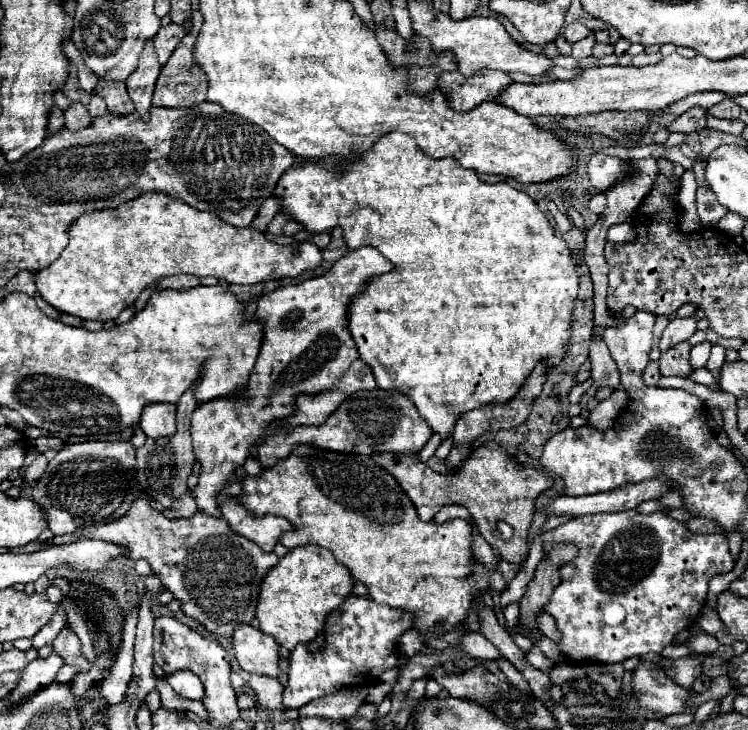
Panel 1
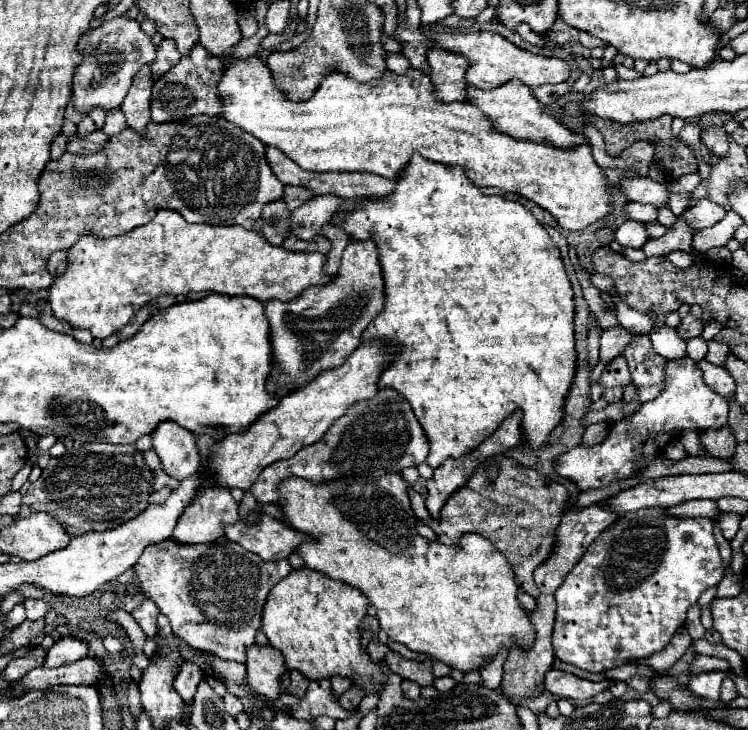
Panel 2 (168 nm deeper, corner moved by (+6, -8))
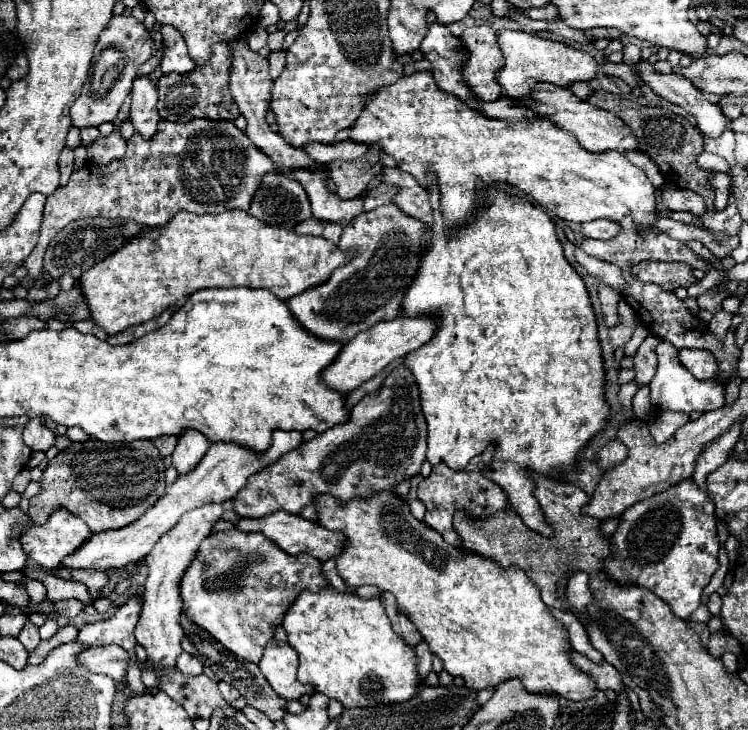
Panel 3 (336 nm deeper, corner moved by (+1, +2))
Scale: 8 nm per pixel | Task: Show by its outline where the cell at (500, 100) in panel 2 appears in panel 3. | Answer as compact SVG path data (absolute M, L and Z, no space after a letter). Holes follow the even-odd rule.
M537 84L533 100L519 100L521 104L529 106L531 110L539 112L543 118L551 120L553 124L557 124L559 128L571 132L579 144L589 150L589 152L607 152L607 150L615 150L615 152L627 152L627 150L637 150L637 140L635 134L631 132L631 128L617 118L615 114L601 110L597 106L587 104L585 100L577 98L569 88L561 88L561 86L553 86L553 84Z

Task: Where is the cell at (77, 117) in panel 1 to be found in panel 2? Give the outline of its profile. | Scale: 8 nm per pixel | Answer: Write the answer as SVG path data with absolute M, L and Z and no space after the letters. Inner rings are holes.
M94 130L92 134L88 136L80 136L80 134L74 134L68 142L68 152L74 152L74 154L90 155L98 150L104 148L108 136L102 132L102 130Z

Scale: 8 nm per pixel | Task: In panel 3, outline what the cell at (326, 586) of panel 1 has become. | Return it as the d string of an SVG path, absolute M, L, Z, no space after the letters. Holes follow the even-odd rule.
M325 588L317 594L305 590L285 612L283 628L287 632L289 644L301 658L299 680L313 684L317 692L341 702L345 708L407 702L417 694L419 686L423 686L423 678L417 670L415 650L393 632L379 598L363 600L357 594L341 594L335 588Z

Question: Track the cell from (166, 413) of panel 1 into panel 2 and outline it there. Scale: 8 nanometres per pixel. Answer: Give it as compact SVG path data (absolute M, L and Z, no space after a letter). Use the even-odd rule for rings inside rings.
M162 422L152 438L152 448L160 456L164 472L176 480L194 476L200 468L196 436L178 426L176 422Z

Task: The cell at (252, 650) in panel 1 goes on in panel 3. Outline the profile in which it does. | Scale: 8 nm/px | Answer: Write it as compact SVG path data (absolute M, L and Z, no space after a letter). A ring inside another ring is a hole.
M269 640L265 654L259 662L259 670L273 686L273 690L285 700L299 700L303 694L313 694L313 684L303 684L297 680L299 654L279 640Z

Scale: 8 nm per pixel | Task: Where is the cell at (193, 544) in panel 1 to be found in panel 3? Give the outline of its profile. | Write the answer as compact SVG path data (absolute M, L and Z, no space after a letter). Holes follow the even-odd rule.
M233 528L211 534L201 546L201 552L209 550L211 564L203 564L203 554L199 554L181 580L183 608L187 608L189 618L197 626L247 662L257 664L261 660L263 648L273 638L279 620L283 620L283 612L287 612L287 604L291 604L303 588L319 592L319 588L331 586L317 558L311 554L291 556L259 532L241 532Z

